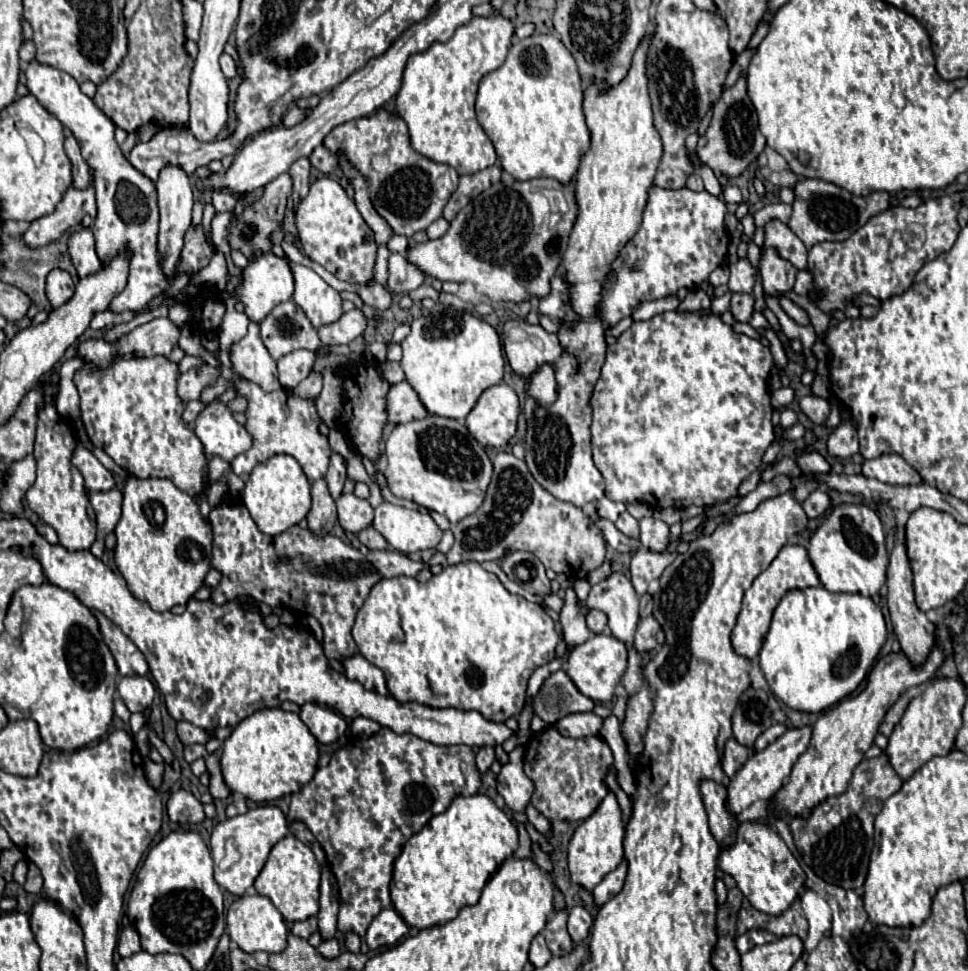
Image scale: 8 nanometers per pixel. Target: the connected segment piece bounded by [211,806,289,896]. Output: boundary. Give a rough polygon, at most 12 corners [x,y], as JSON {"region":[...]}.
{"region":[[257,806],[211,832],[215,866],[225,840],[241,854],[215,880],[241,896],[253,886],[271,848],[289,834],[277,806]]}

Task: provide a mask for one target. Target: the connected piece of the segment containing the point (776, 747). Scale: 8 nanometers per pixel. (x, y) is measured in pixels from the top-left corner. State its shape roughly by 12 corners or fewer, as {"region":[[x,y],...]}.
{"region":[[811,726],[755,752],[727,786],[739,816],[769,800],[807,750]]}

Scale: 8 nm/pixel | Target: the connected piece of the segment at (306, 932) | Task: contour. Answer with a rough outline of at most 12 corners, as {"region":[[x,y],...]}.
{"region":[[307,918],[291,926],[291,934],[309,938],[317,930],[317,918]]}

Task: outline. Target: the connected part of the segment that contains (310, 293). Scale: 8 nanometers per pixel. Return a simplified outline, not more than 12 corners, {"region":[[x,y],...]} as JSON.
{"region":[[293,264],[293,300],[321,328],[343,316],[339,292]]}

